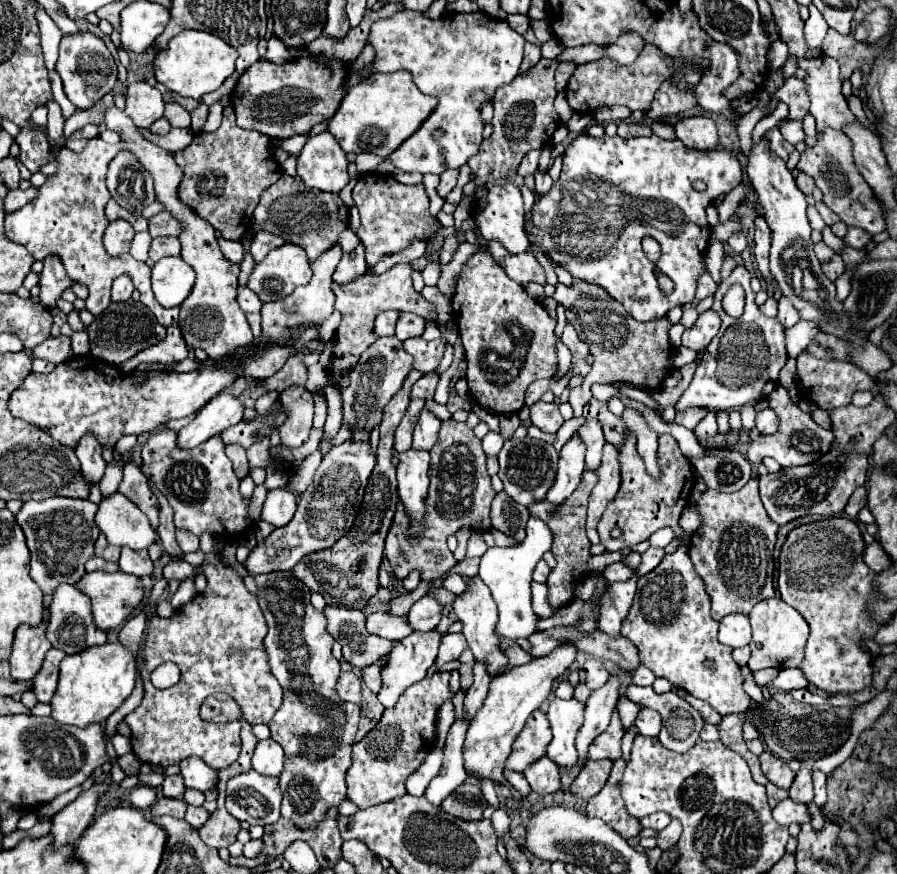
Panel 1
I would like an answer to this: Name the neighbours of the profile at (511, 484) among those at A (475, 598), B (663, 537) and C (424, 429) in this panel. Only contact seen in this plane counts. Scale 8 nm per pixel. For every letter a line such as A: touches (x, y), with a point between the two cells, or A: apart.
A: apart
B: apart
C: apart

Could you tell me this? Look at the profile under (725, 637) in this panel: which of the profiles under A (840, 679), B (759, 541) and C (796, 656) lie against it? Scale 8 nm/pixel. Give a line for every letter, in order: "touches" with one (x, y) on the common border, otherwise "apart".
A: apart
B: touches (734, 612)
C: touches (750, 629)

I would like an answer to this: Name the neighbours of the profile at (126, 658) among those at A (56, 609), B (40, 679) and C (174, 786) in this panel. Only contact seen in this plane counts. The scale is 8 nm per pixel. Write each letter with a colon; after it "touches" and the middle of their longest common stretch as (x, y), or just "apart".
A: touches (86, 649)
B: touches (57, 678)
C: apart

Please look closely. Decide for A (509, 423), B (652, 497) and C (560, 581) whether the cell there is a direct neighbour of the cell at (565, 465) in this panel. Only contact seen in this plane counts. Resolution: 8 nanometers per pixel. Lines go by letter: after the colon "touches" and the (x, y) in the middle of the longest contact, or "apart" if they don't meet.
A: apart
B: apart
C: touches (568, 497)

